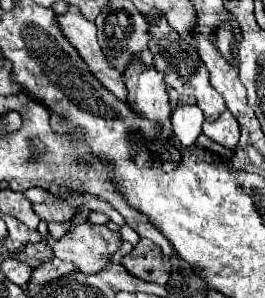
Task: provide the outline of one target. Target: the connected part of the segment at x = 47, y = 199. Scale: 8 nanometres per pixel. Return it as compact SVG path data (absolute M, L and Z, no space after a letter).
M31 187L25 191L25 197L31 201L31 203L47 203L47 205L53 205L57 203L57 197L51 195L49 191L41 189L41 187Z

